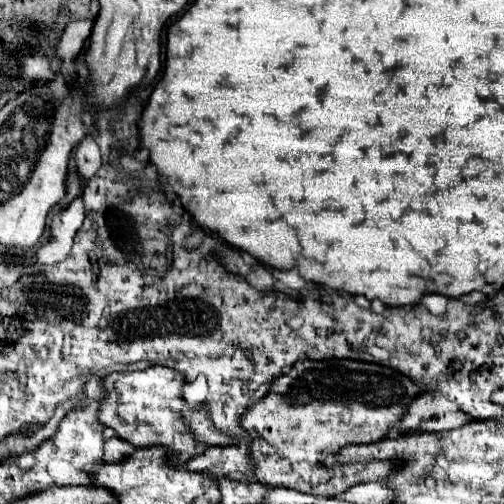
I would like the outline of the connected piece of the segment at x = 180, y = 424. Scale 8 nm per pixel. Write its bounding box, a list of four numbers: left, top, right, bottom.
[98,366,232,464]

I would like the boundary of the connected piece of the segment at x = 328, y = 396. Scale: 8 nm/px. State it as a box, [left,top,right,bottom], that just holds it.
[240,360,420,494]

